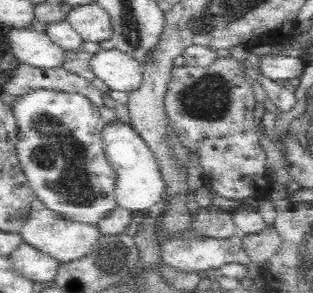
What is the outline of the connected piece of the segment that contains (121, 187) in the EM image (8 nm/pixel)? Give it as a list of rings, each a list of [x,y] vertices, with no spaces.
[[[115,121],[105,125],[102,131],[105,155],[116,173],[115,194],[117,205],[129,211],[144,213],[151,205],[161,201],[165,192],[165,182],[157,160],[145,140],[127,123]]]

